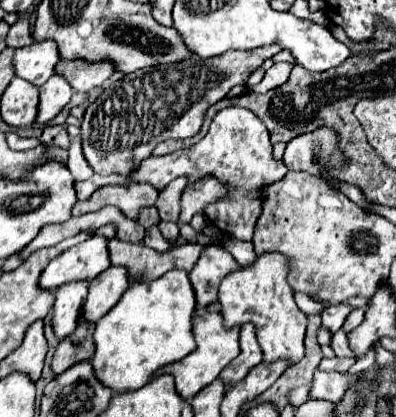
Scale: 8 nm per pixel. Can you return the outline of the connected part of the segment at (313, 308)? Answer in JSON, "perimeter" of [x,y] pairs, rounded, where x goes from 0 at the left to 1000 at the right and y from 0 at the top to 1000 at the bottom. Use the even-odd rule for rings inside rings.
{"perimeter":[[[742,698],[742,717],[753,739],[775,755],[808,753],[808,746],[813,746],[813,731],[773,703]]]}

